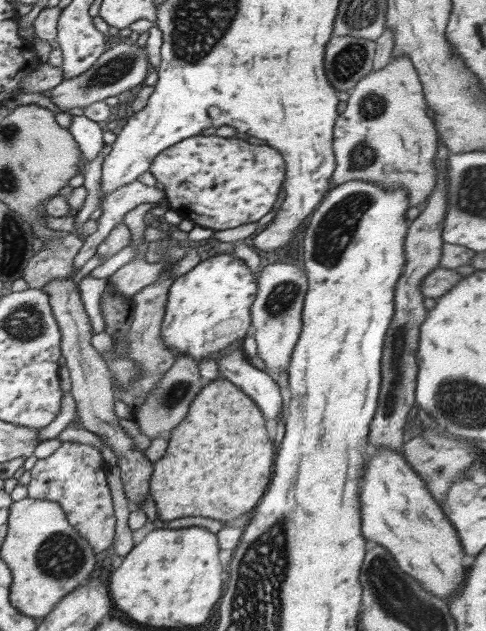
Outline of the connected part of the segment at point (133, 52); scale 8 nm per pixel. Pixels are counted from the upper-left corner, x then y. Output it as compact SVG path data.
M121 41L103 52L88 70L68 80L62 80L52 87L50 101L59 109L73 109L73 107L83 109L96 101L103 101L107 97L123 93L143 82L147 75L147 62L148 57L144 47L139 48L135 42L129 44L129 41L125 43Z

